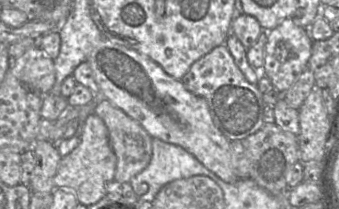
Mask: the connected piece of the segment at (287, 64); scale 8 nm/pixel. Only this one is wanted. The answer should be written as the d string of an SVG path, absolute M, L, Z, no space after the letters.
M284 20L268 31L261 73L280 91L287 91L308 68L313 40L307 29Z

